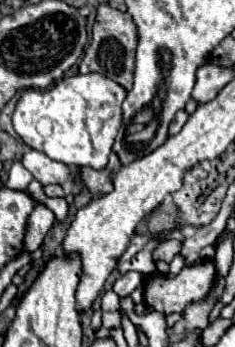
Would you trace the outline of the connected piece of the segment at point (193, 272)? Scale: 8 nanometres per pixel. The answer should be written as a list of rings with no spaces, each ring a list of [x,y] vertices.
[[[200,260],[198,264],[184,266],[176,276],[150,274],[144,280],[144,304],[146,304],[144,314],[150,314],[150,312],[162,312],[164,316],[170,316],[174,312],[182,314],[188,304],[204,300],[208,296],[208,292],[212,290],[214,282],[216,282],[214,260]]]

